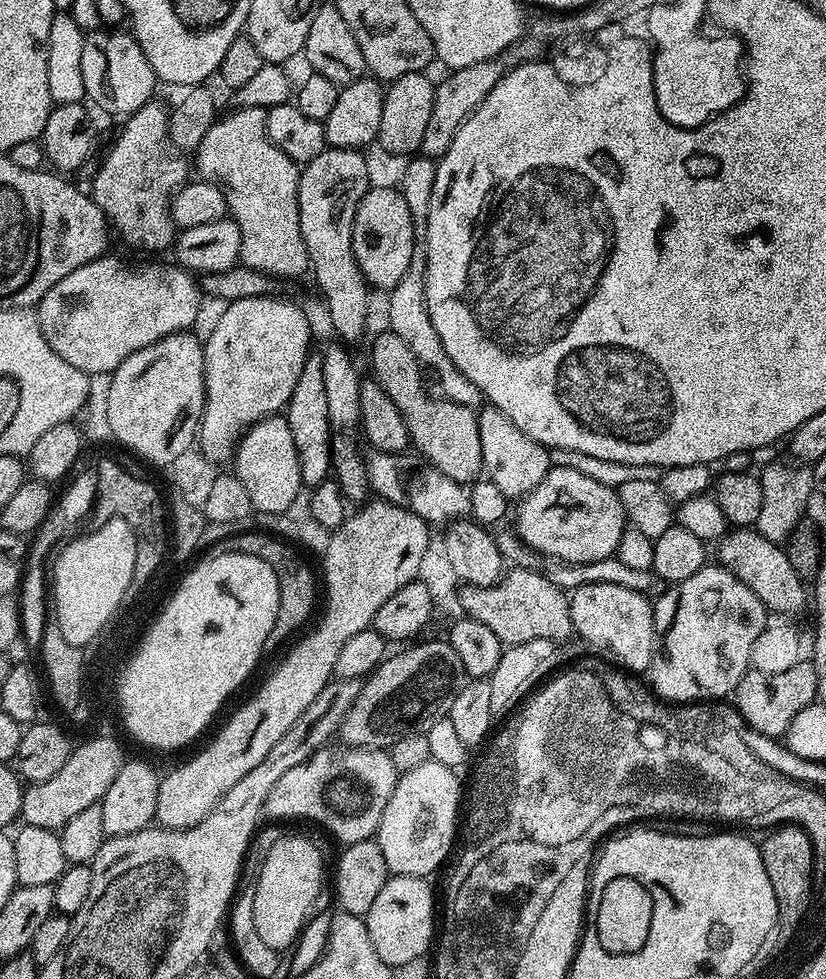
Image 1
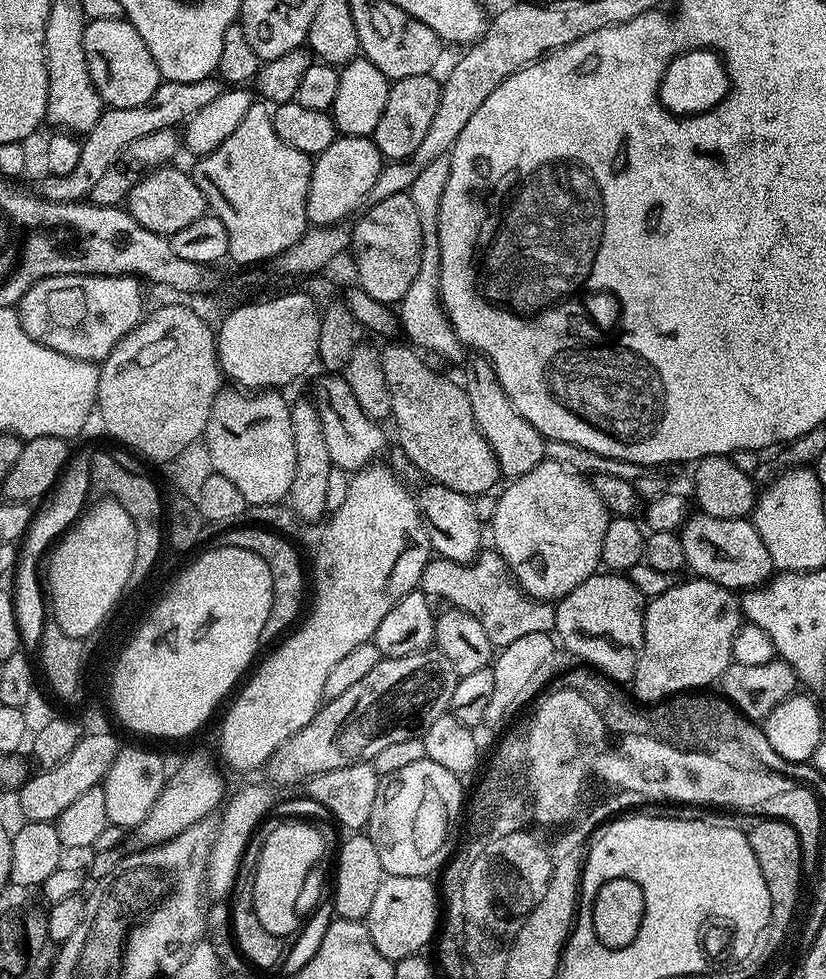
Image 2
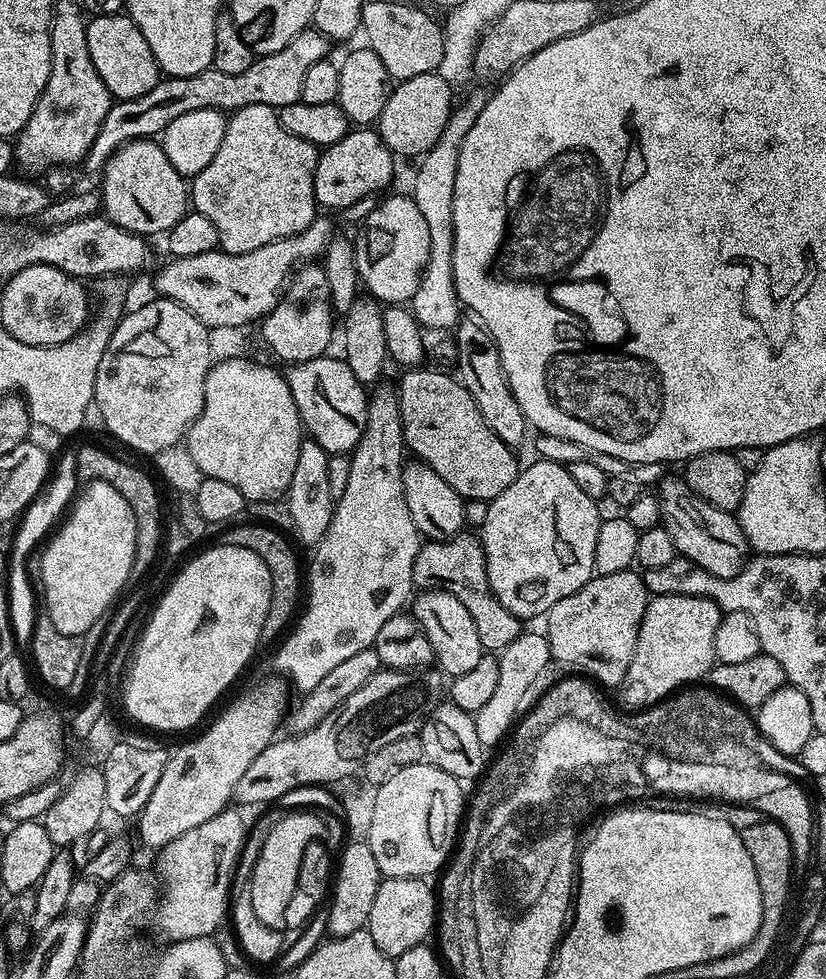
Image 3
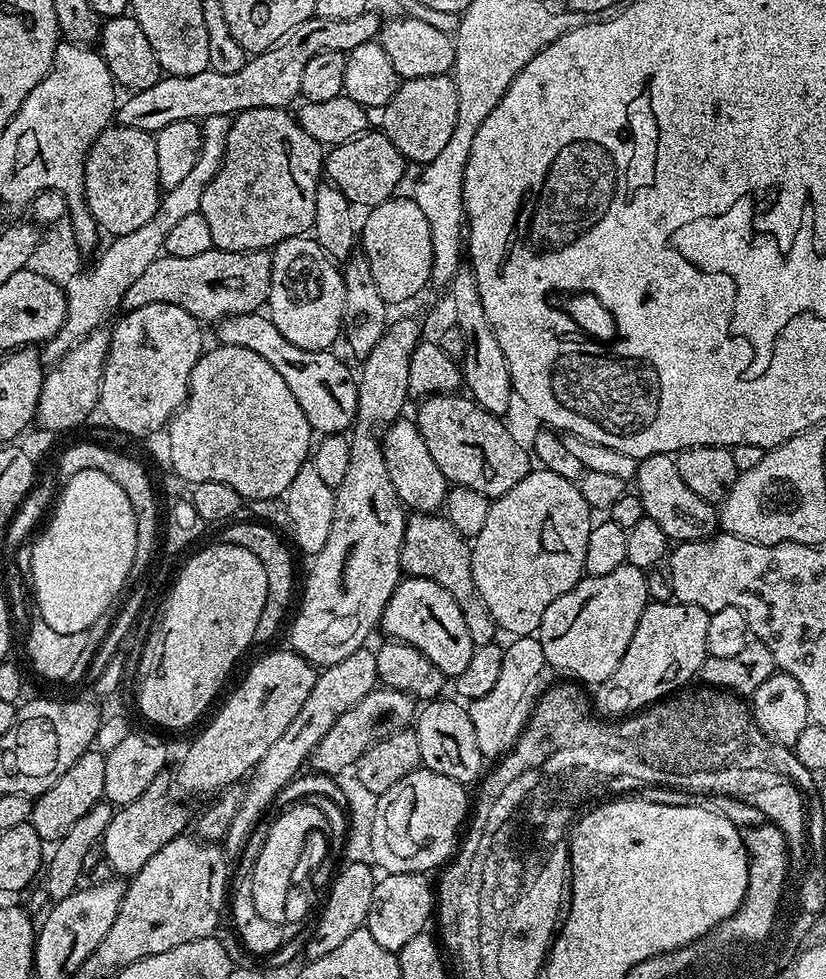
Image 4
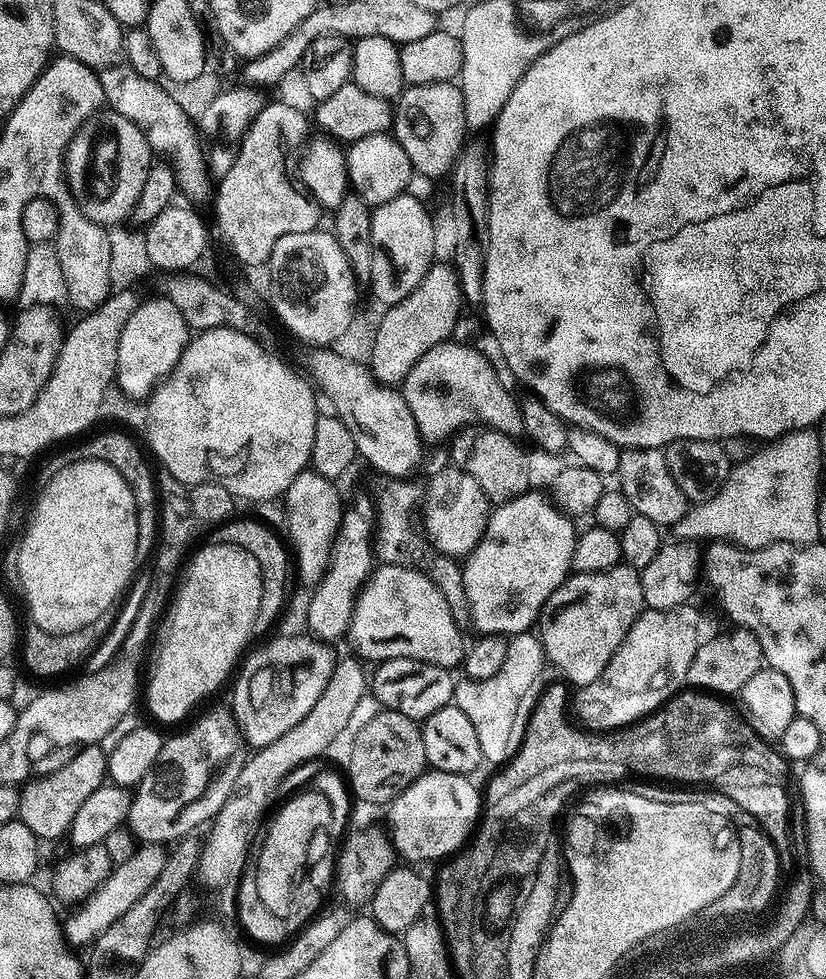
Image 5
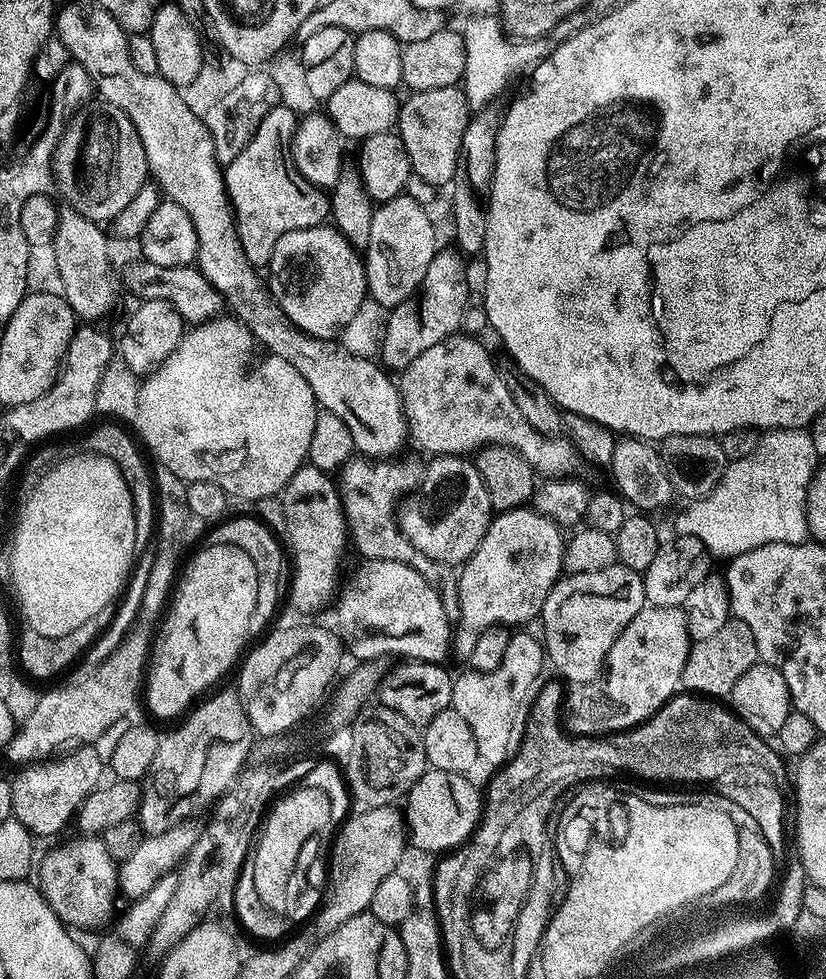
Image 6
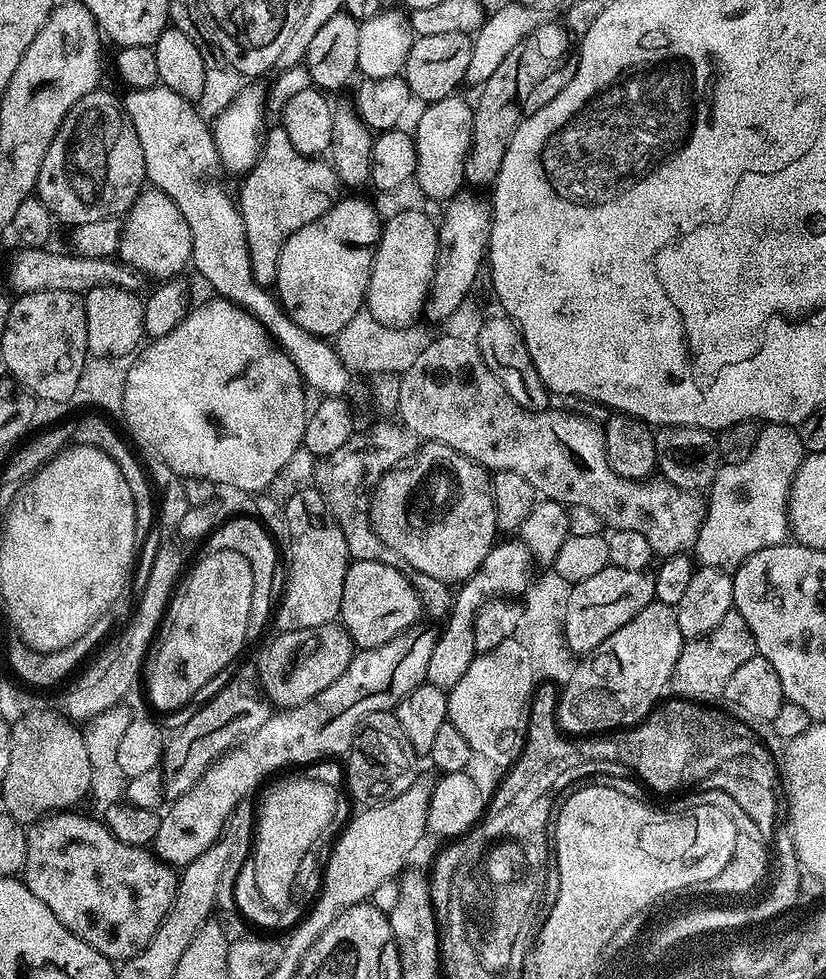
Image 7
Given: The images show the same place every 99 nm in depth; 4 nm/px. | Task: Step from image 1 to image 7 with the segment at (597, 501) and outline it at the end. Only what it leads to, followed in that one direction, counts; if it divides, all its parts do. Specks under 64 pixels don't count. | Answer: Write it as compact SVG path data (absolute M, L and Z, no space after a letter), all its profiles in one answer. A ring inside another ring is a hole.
M523 542L515 543L497 543L490 550L490 554L486 554L482 566L478 566L476 573L459 585L452 602L452 612L448 615L448 619L443 621L441 628L444 629L439 629L434 654L430 654L430 666L426 677L429 683L451 690L458 682L458 678L462 678L462 674L470 670L470 662L478 655L474 646L476 615L489 598L495 596L512 598L510 596L516 595L519 597L529 588L534 576L534 573L532 574L534 560Z

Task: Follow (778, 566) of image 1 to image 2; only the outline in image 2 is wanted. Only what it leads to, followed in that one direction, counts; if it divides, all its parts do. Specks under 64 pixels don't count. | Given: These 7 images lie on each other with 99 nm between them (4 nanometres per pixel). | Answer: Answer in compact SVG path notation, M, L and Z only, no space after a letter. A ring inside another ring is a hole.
M697 511L695 514L689 515L678 535L684 550L685 565L689 569L692 567L696 571L693 573L701 580L718 582L718 586L726 586L733 590L747 590L767 584L773 575L774 565L770 558L770 550L766 550L766 542L762 542L756 525L751 519L723 520L722 518L714 518L704 512Z

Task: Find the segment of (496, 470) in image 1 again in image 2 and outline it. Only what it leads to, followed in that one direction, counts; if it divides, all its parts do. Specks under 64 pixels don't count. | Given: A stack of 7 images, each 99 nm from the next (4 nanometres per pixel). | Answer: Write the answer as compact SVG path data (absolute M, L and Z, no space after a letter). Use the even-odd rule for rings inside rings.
M476 354L464 364L464 377L462 383L466 390L466 398L470 398L470 410L474 410L474 422L486 438L486 442L493 451L494 458L500 467L500 475L504 478L515 478L522 474L530 474L534 466L538 466L546 458L544 455L544 442L546 437L522 414L514 410L510 398L496 378L496 371L485 356Z

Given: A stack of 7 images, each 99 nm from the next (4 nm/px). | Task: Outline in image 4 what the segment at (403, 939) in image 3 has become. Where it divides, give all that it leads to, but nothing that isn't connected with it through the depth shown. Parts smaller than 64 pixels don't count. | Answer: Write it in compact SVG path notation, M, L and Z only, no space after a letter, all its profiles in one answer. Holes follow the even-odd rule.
M389 871L388 876L381 875L374 886L374 898L370 898L370 914L366 925L378 946L399 953L410 938L425 931L434 916L434 888L429 877L418 872Z

